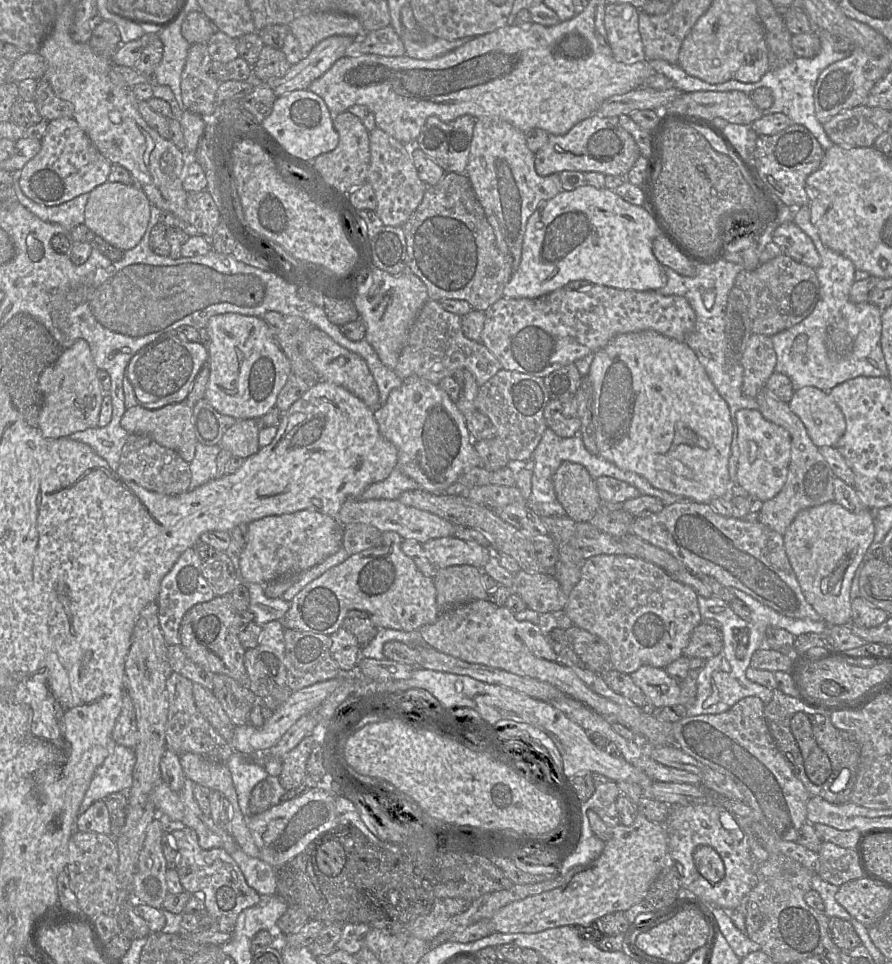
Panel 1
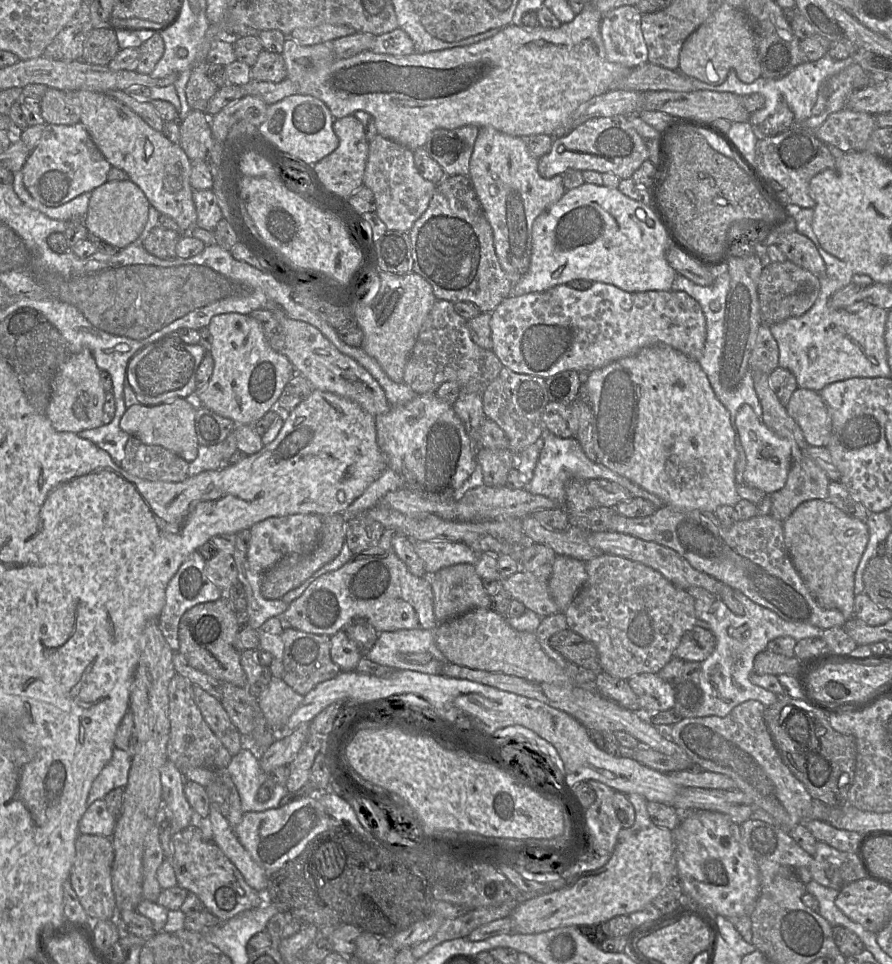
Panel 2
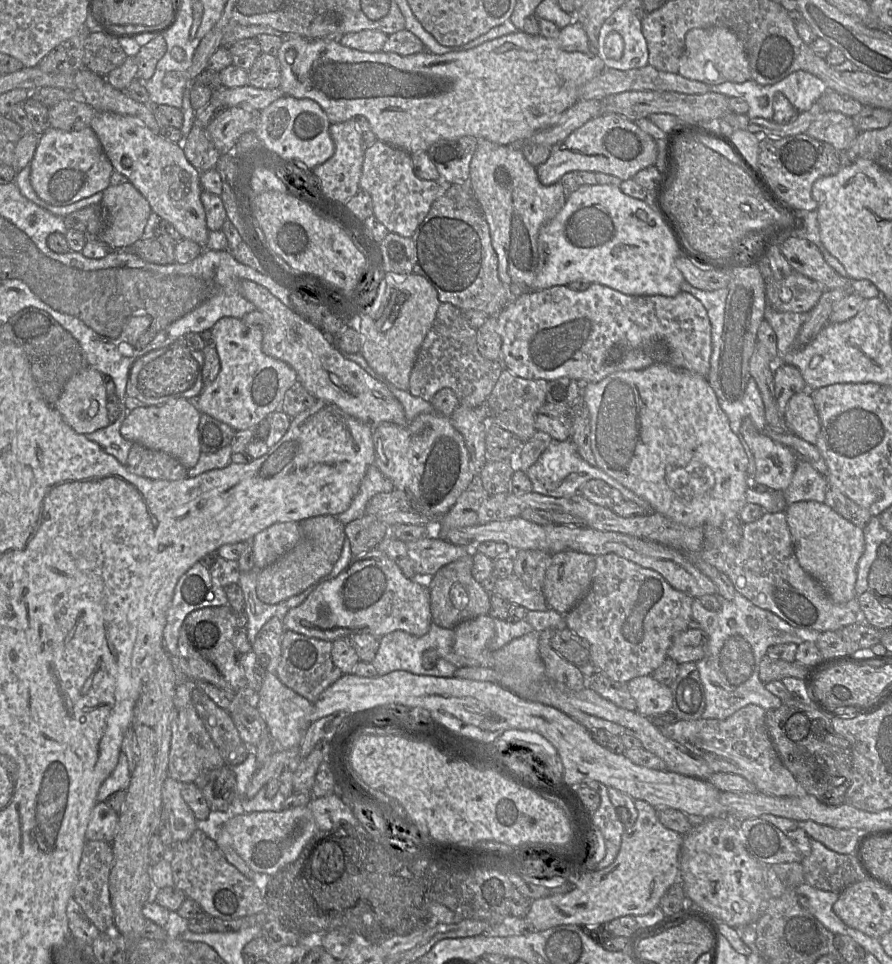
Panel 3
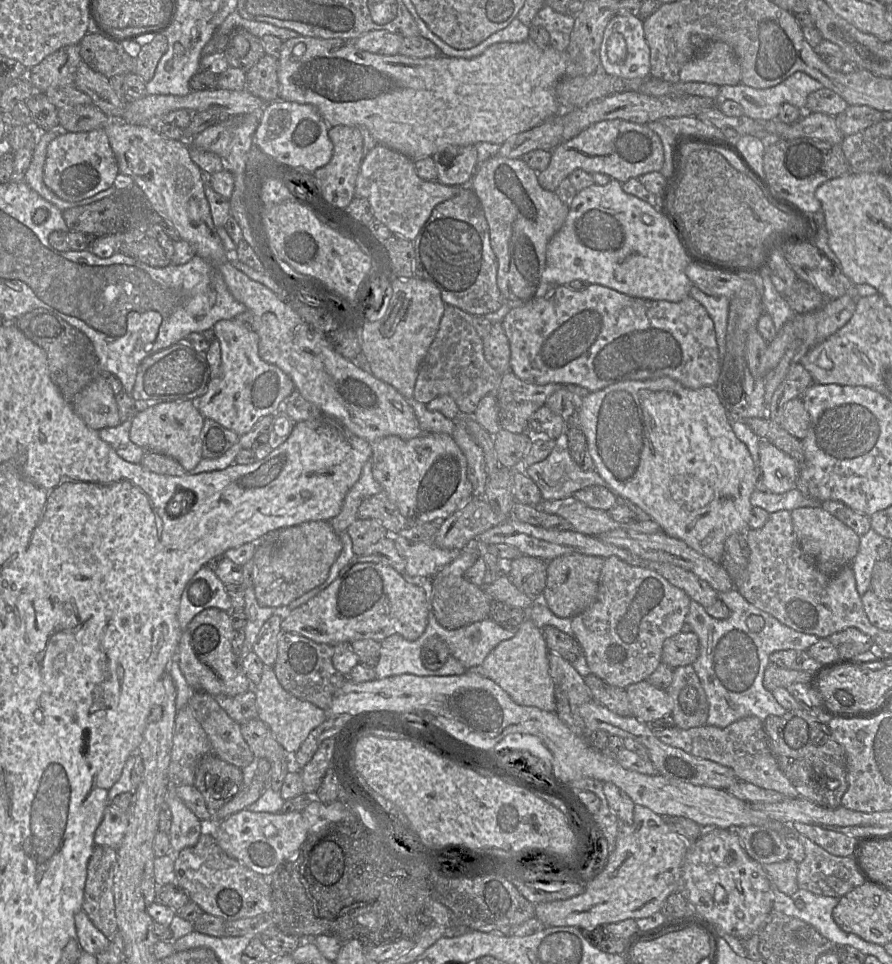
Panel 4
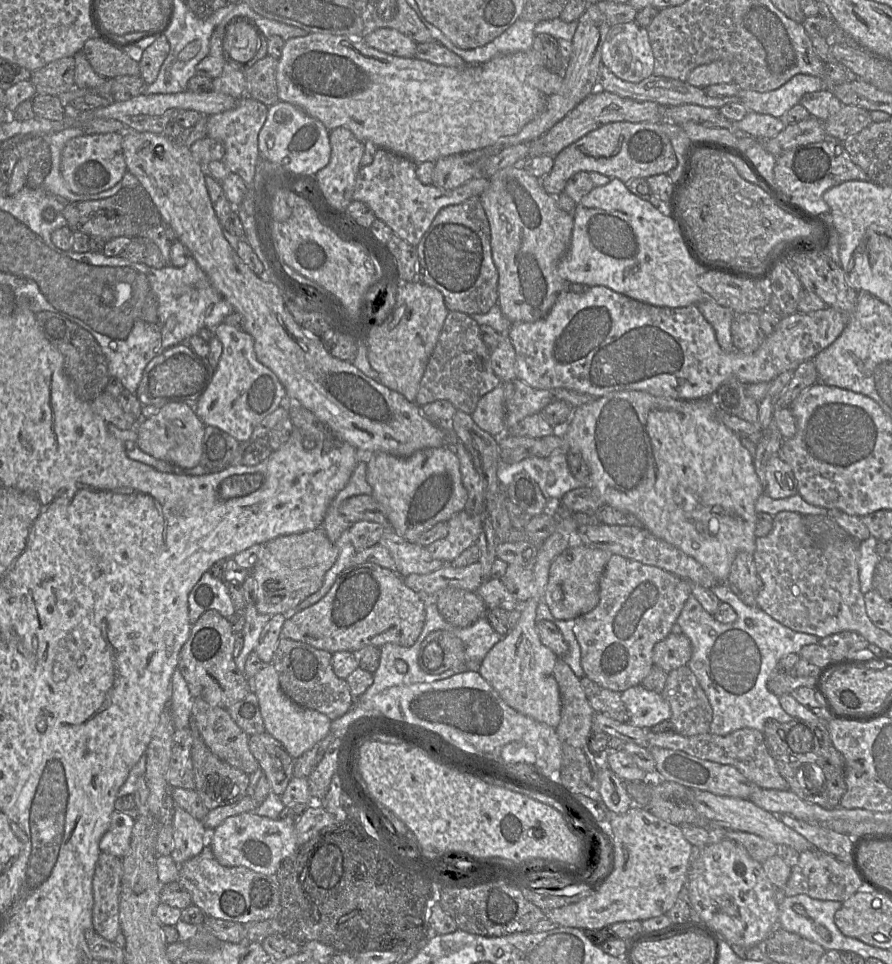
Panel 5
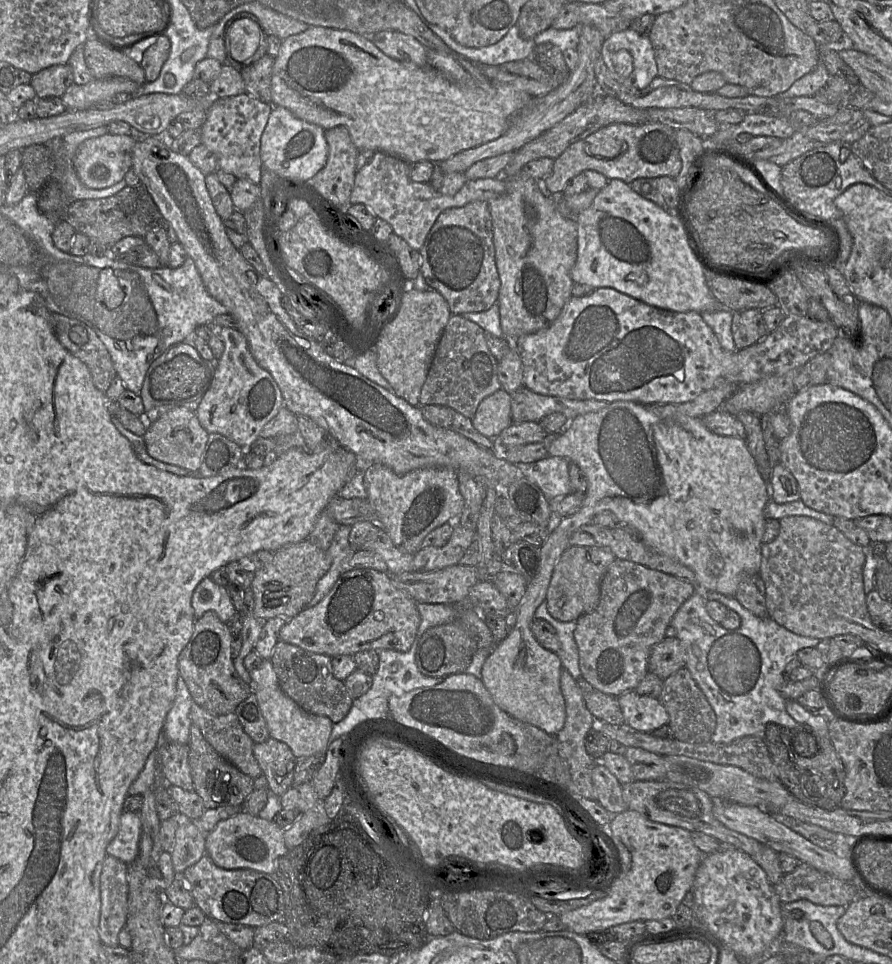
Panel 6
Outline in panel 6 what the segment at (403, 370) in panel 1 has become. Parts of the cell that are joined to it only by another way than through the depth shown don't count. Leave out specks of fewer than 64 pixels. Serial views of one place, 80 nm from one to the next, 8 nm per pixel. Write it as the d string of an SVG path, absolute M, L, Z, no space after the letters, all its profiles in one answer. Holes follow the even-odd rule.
M462 315L450 316L421 388L419 406L447 406L472 420L480 402L502 387L497 373L498 360L488 348L485 333Z

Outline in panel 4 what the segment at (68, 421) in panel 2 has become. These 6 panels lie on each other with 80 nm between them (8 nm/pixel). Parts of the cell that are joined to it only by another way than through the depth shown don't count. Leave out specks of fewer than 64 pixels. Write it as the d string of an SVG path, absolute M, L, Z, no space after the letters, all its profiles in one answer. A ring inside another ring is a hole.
M105 374L83 388L74 397L71 405L76 414L91 429L99 431L121 423L115 395L106 381Z

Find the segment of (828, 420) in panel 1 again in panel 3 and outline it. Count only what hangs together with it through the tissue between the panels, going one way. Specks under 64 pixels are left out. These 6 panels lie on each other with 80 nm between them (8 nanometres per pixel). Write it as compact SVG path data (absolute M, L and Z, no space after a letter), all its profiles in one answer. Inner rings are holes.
M809 391L791 397L784 412L790 433L815 444L820 432L820 419Z

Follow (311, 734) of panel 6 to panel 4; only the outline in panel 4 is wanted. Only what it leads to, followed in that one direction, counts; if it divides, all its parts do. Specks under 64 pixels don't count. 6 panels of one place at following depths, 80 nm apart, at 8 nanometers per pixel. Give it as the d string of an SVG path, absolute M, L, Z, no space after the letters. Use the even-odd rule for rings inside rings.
M263 666L260 682L251 689L256 695L258 718L270 728L276 741L289 755L293 755L309 733L327 718L324 710L286 691L279 683L273 666Z

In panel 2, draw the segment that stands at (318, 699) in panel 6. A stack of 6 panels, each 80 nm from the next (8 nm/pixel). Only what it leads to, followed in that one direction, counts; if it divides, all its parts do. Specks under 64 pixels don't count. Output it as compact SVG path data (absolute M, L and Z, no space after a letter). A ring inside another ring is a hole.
M285 627L282 639L284 642L282 679L298 694L305 696L319 683L330 680L340 673L340 667L333 662L330 656L329 636Z

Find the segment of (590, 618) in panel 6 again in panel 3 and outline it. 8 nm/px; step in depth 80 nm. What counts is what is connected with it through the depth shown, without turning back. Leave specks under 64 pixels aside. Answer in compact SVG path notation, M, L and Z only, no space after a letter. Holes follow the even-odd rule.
M614 553L598 555L595 558L595 562L596 566L587 594L573 609L564 615L567 628L573 631L587 644L587 648L590 652L590 662L593 666L597 670L605 673L612 680L627 683L632 678L651 675L653 671L657 669L667 658L667 652L673 637L676 634L688 629L688 625L693 619L692 602L694 598L673 588L658 572L649 568L644 568Z

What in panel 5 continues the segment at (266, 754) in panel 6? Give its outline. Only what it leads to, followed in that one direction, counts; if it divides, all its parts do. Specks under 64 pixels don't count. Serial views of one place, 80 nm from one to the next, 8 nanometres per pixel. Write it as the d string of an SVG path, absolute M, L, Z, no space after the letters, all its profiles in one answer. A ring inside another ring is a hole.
M266 731L249 736L249 748L267 777L271 791L281 796L293 777L294 759L282 743Z

